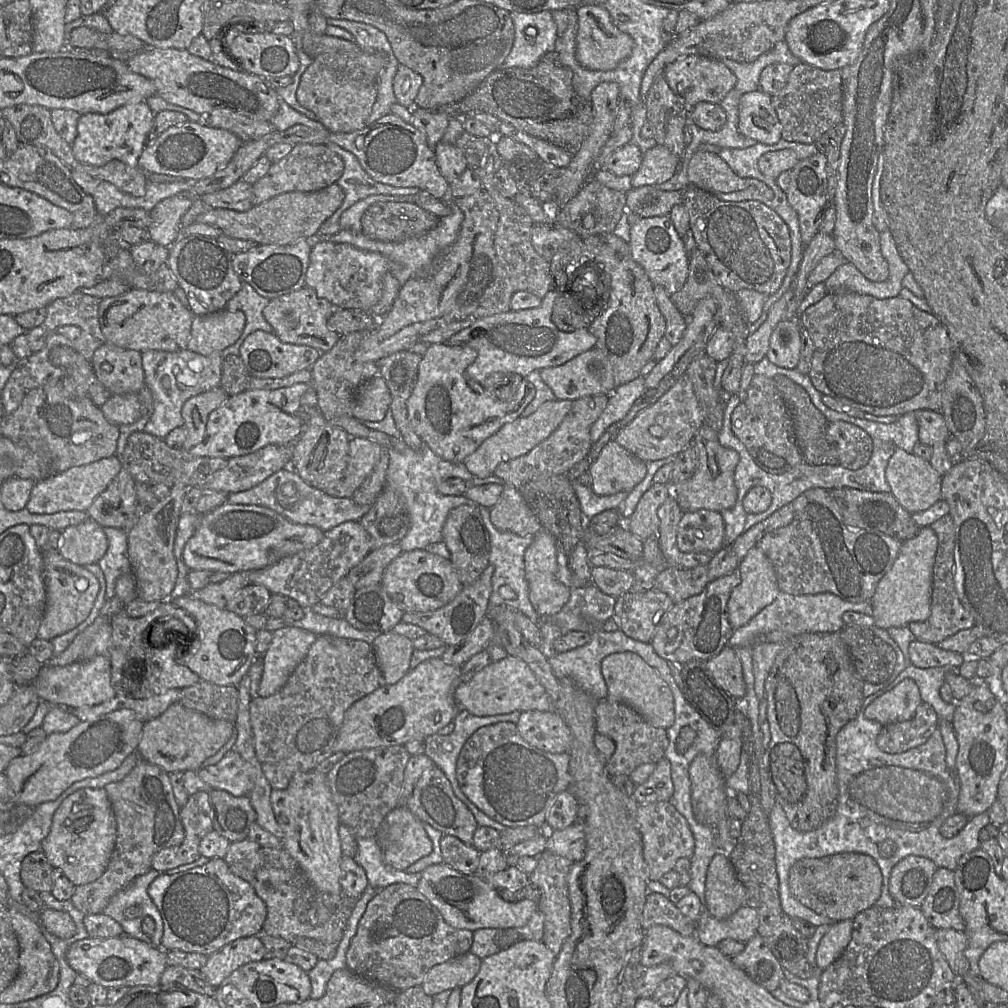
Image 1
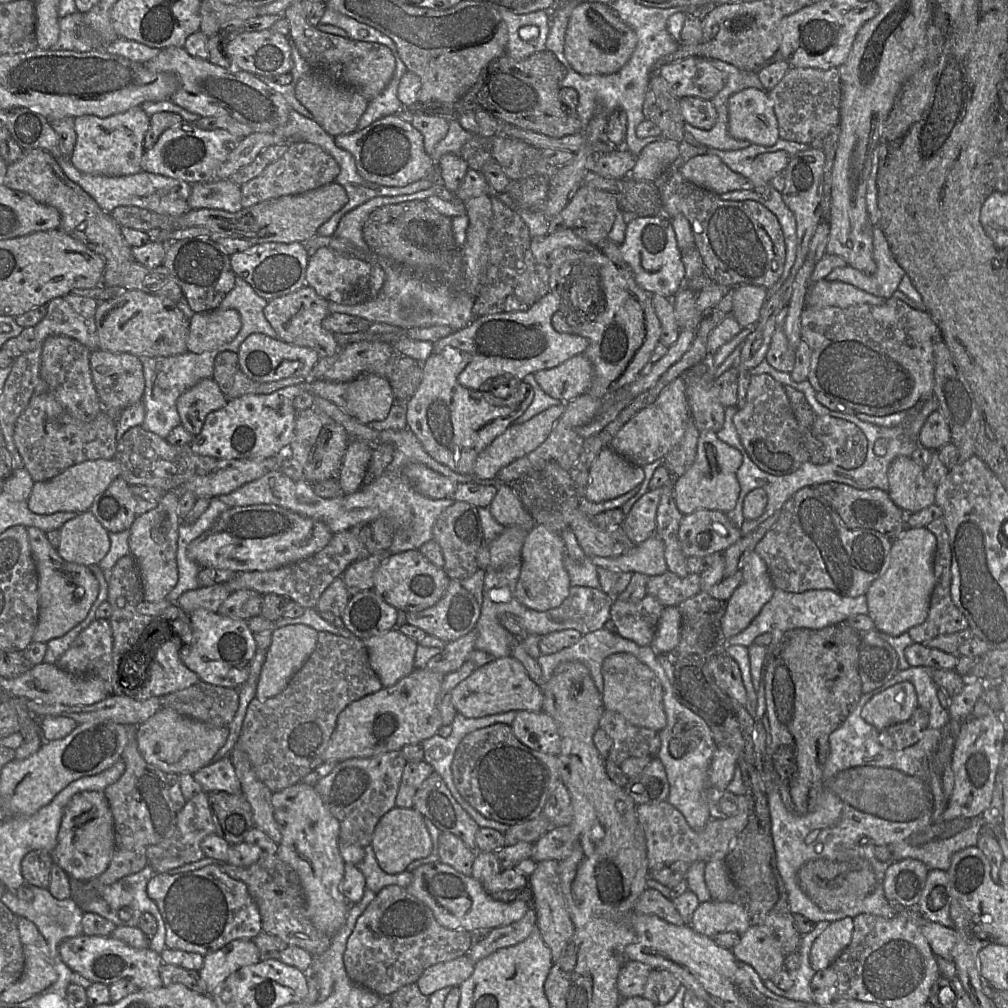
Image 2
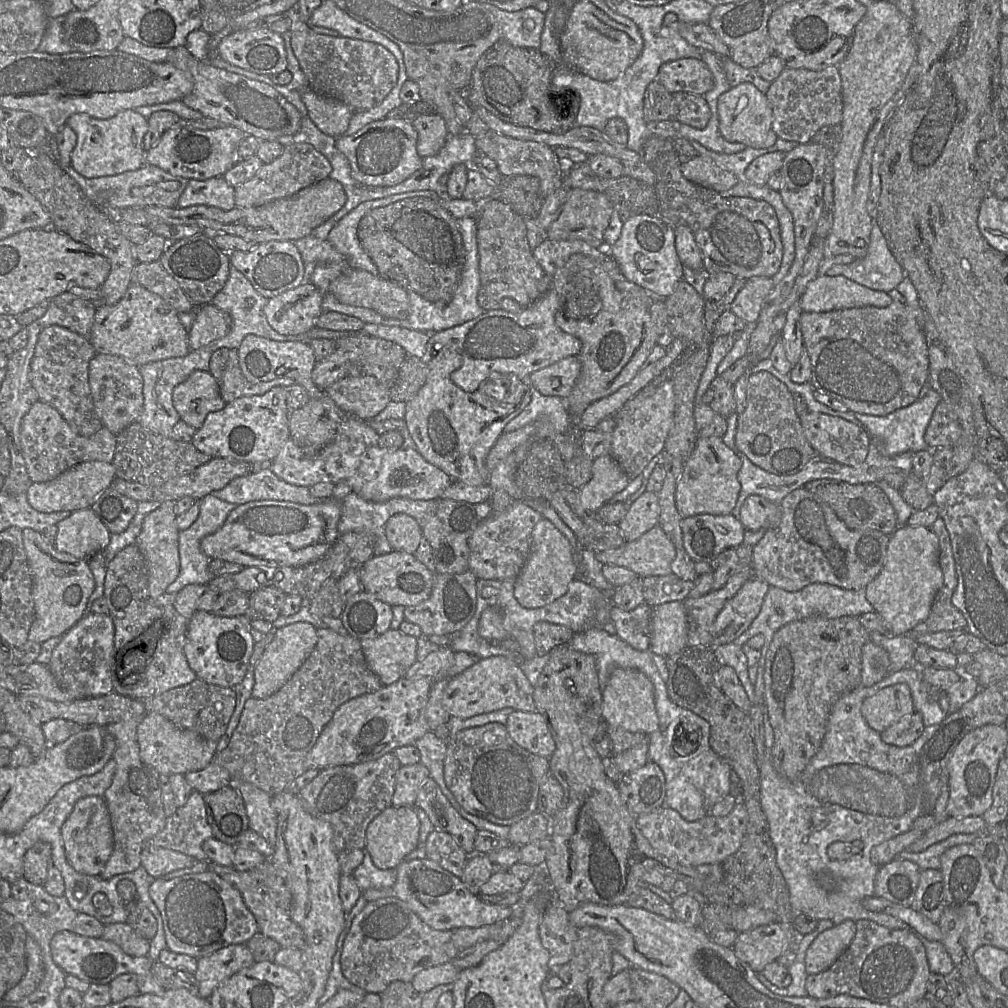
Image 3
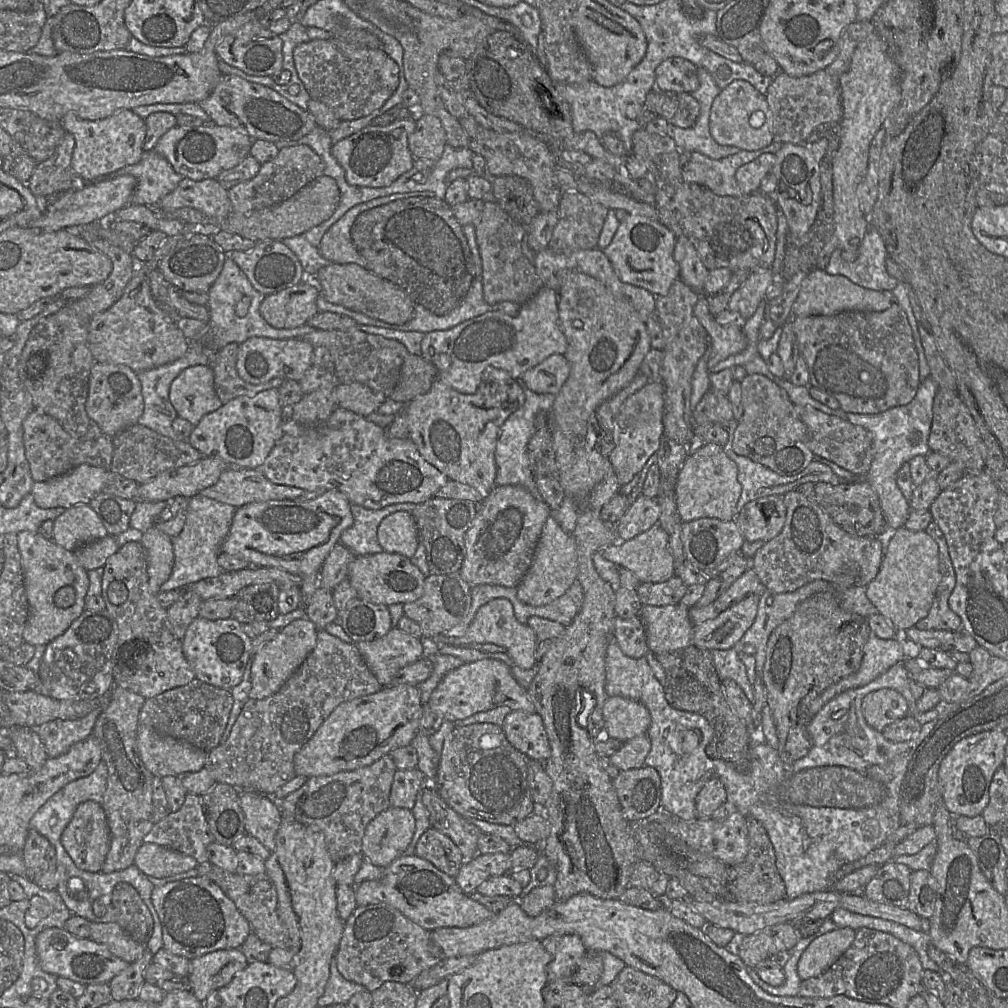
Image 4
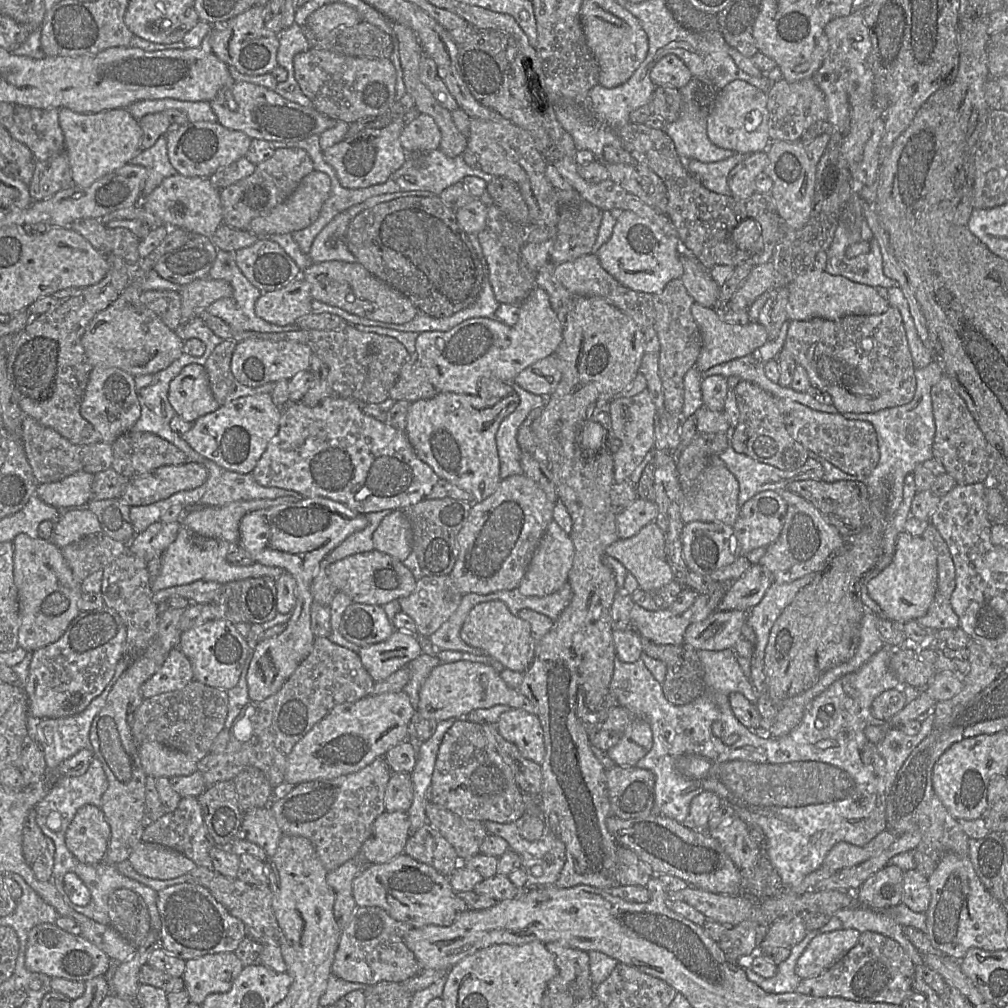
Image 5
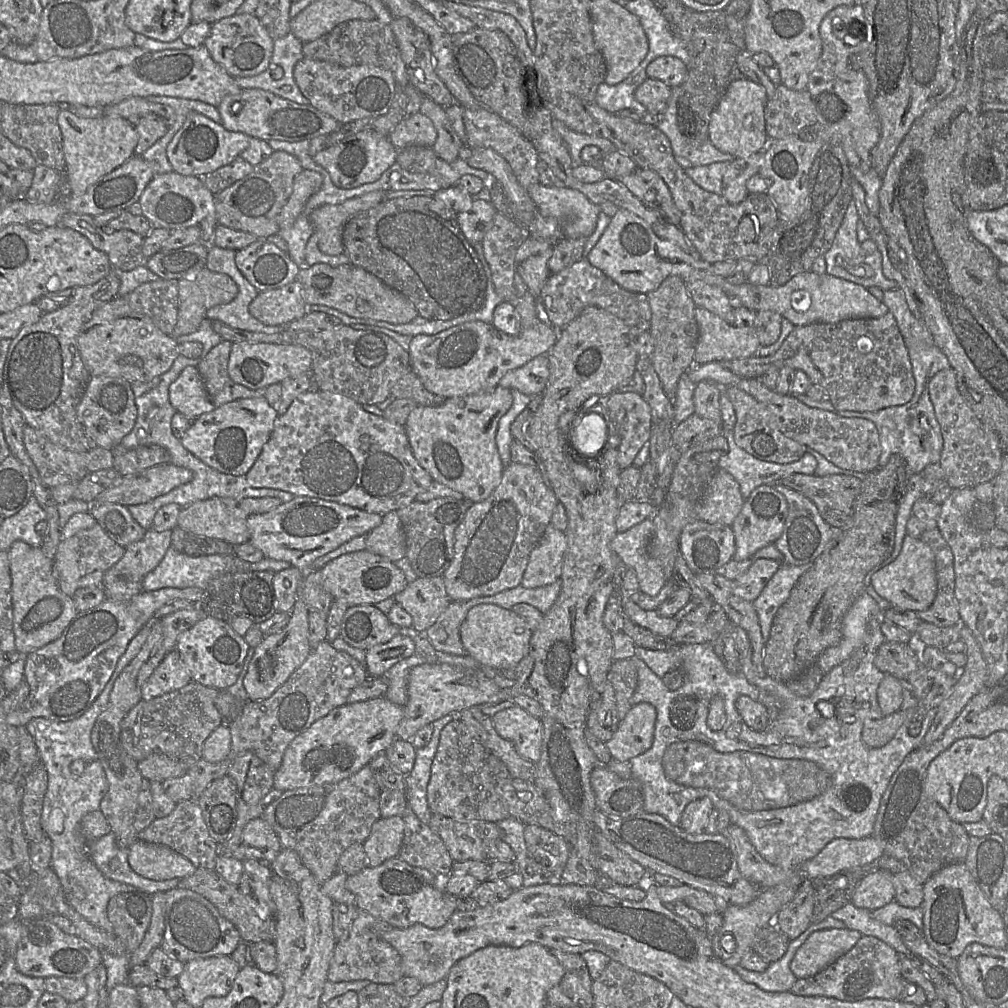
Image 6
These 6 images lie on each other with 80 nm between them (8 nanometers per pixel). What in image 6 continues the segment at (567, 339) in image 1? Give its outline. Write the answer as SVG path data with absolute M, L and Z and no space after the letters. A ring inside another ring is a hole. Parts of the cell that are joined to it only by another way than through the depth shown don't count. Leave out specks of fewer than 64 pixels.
M528 290L514 304L521 323L521 331L516 335L506 334L492 323L472 321L450 327L434 335L419 334L414 336L408 349L410 367L419 377L423 386L429 392L446 399L492 390L509 370L523 366L538 355L547 354L556 343L560 330L545 320L539 310L539 300Z

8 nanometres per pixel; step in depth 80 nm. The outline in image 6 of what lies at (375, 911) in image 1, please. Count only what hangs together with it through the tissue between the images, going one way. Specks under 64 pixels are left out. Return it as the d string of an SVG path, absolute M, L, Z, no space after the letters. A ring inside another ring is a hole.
M359 910L346 937L340 939L328 970L328 980L332 982L369 980L375 983L394 984L404 976L400 953L382 936L394 928L388 922L367 911Z

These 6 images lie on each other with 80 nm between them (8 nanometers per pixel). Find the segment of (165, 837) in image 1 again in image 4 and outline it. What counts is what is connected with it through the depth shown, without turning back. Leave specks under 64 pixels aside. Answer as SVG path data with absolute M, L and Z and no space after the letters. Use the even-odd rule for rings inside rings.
M113 686L108 704L97 717L92 732L108 768L107 788L102 802L111 831L110 849L101 870L106 874L134 865L144 837L155 824L152 803L154 775L143 764L137 747L139 713L144 702L145 698L141 695Z

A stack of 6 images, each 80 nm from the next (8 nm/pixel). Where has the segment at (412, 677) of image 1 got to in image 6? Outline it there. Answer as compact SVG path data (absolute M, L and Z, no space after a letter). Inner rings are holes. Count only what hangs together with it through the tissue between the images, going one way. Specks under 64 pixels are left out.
M381 696L366 701L344 704L331 710L324 717L295 737L284 752L282 763L274 773L273 788L286 791L302 787L338 782L356 773L378 753L385 752L397 738L396 731L403 718L403 707Z

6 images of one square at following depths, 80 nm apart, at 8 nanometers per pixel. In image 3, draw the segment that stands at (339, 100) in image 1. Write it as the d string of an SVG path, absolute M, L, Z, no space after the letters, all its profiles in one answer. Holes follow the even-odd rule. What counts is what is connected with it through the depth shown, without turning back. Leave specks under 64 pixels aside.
M310 88L301 94L301 100L307 108L308 117L317 128L332 137L343 136L355 113L345 103L319 95Z

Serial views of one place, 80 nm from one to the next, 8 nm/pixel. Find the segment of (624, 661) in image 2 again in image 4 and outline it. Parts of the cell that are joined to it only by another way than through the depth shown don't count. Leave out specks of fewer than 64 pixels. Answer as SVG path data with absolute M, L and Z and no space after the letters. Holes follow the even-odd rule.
M619 696L607 697L603 704L604 735L626 742L647 734L651 717L641 703Z

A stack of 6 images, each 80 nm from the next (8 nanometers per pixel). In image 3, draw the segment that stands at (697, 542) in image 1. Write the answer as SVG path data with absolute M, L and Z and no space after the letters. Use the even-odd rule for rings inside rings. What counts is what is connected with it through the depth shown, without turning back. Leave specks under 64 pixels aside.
M698 514L682 518L680 526L686 553L694 562L706 563L743 543L746 530L732 514Z

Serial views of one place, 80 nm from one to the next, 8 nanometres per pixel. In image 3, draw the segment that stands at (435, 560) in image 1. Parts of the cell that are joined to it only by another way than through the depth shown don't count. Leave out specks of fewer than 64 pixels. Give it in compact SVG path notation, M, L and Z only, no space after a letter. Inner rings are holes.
M391 551L383 555L373 555L358 569L363 590L390 606L414 606L426 600L431 594L434 573L413 554Z

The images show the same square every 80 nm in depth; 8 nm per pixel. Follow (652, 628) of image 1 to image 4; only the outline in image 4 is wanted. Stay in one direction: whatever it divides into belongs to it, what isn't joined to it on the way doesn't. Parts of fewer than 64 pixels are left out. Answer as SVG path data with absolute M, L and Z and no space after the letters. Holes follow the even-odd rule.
M639 615L622 619L615 617L613 640L627 657L638 659L645 656L649 649L646 631Z

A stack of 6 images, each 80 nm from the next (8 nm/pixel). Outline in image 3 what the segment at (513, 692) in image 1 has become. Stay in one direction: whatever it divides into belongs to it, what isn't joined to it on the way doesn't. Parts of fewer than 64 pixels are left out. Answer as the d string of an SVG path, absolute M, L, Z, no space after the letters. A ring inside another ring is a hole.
M492 656L450 678L443 694L442 704L451 717L467 719L475 715L503 708L535 712L534 687L520 668L520 663L505 656Z

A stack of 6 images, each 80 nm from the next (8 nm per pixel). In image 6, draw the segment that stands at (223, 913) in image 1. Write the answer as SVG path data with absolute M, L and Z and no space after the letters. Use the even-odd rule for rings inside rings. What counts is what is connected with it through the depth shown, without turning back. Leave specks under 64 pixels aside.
M176 887L165 892L164 920L161 949L184 963L197 958L230 956L242 941L236 927L221 916L210 901L186 888Z

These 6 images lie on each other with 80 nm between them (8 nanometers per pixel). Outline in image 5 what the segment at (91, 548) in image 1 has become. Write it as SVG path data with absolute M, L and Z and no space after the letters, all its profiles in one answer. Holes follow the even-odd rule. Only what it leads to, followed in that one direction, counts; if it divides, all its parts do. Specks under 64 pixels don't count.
M88 507L64 511L54 522L51 541L63 548L83 537L101 532L98 518Z

